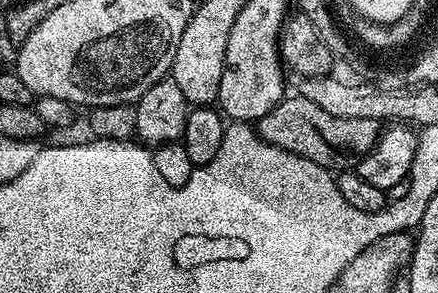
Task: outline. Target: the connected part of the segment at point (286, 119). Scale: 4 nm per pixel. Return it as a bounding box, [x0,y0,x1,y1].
[258,94,382,170]

